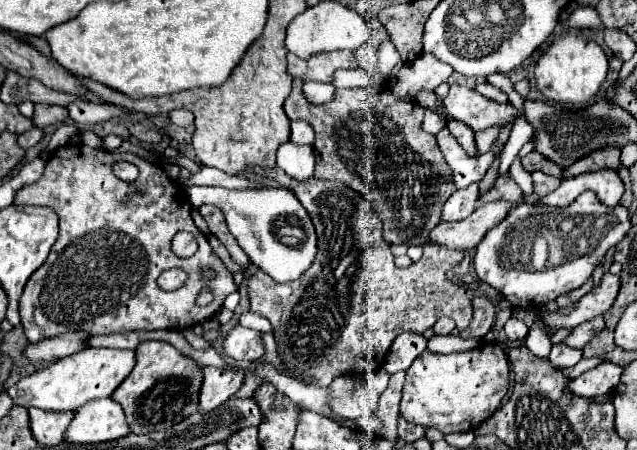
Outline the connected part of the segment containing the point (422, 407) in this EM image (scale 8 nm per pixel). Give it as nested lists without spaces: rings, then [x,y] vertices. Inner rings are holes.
[[[480,344],[474,350],[466,352],[452,352],[452,354],[434,354],[424,350],[412,366],[406,370],[402,402],[400,402],[400,416],[406,422],[420,424],[424,428],[436,428],[442,434],[454,432],[468,432],[476,430],[486,418],[492,416],[500,408],[502,398],[508,392],[508,360],[506,354],[498,344]]]

